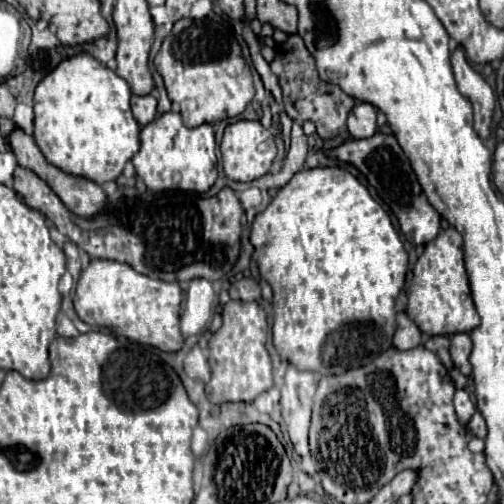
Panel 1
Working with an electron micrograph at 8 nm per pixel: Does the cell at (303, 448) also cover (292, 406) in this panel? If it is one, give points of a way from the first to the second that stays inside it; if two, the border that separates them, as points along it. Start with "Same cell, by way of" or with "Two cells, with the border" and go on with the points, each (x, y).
Same cell, by way of (298, 427)

